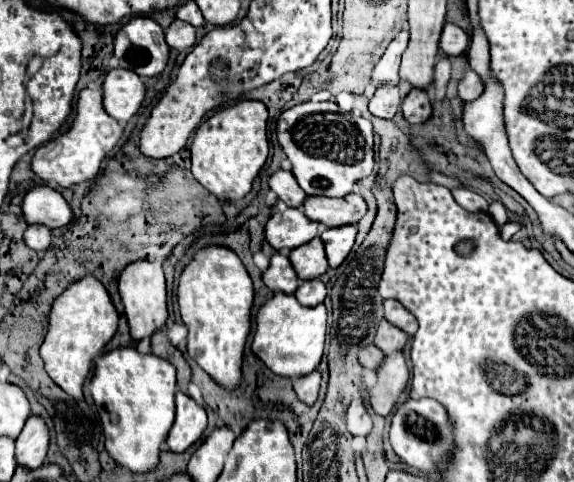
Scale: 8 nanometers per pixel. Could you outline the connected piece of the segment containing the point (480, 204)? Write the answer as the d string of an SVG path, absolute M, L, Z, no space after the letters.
M453 189L455 201L467 211L487 211L487 201L471 189Z

